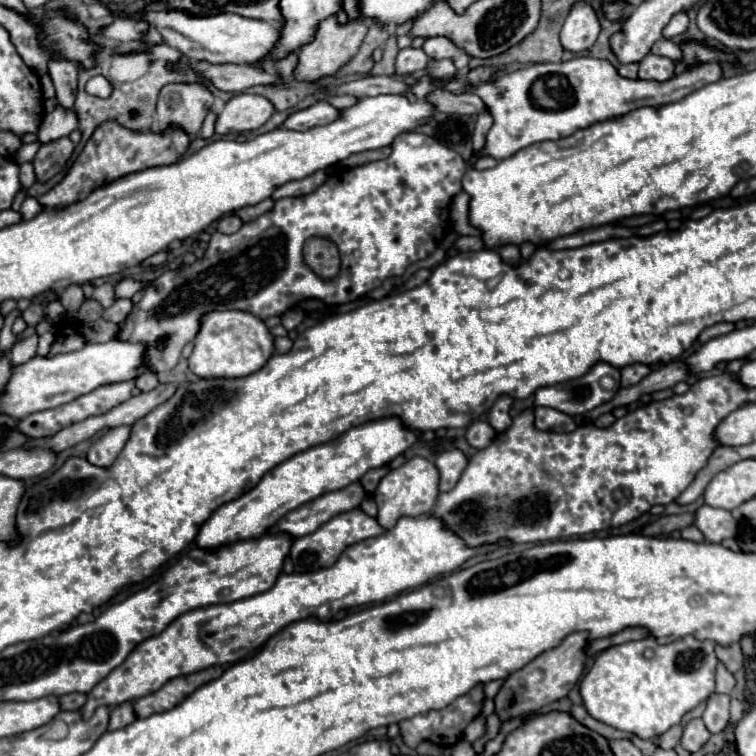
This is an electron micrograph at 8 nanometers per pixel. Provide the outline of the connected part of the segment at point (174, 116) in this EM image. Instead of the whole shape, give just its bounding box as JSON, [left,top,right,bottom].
[154,82,214,136]

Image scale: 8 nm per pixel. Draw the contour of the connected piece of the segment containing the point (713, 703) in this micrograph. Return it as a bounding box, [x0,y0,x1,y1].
[702,694,730,734]

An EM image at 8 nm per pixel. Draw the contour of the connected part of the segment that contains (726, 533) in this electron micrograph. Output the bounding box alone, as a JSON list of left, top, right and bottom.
[694,504,742,544]

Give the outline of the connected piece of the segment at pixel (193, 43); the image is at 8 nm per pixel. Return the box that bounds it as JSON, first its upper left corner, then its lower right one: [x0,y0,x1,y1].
[144,4,280,64]

